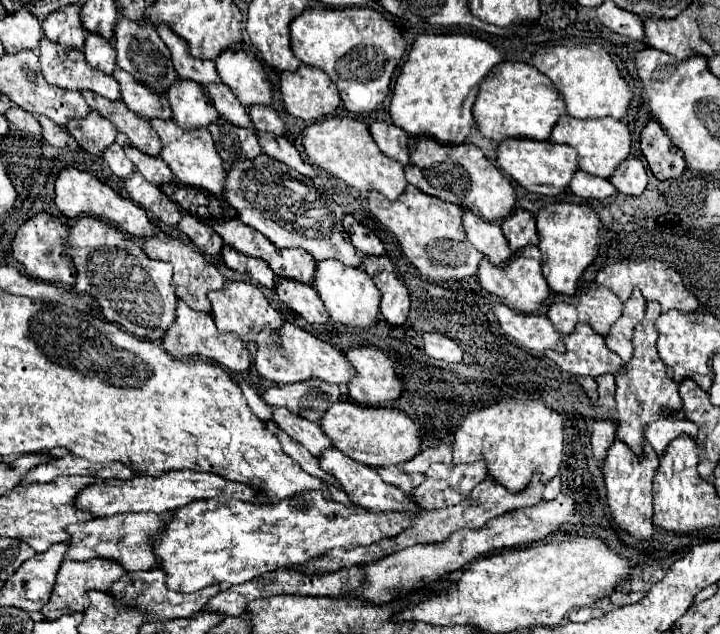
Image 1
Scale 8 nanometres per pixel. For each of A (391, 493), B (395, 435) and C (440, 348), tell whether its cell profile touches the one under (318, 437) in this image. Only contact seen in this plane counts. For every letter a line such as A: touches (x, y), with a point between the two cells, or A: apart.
A: touches (322, 451)
B: touches (324, 433)
C: apart

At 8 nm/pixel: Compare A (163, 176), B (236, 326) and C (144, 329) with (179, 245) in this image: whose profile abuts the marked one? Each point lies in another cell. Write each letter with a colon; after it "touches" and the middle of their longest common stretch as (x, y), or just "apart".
A: apart
B: touches (213, 290)
C: touches (163, 261)

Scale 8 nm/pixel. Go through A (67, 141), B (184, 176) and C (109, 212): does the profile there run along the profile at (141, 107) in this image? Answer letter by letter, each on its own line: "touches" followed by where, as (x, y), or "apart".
A: apart
B: touches (160, 118)
C: apart

